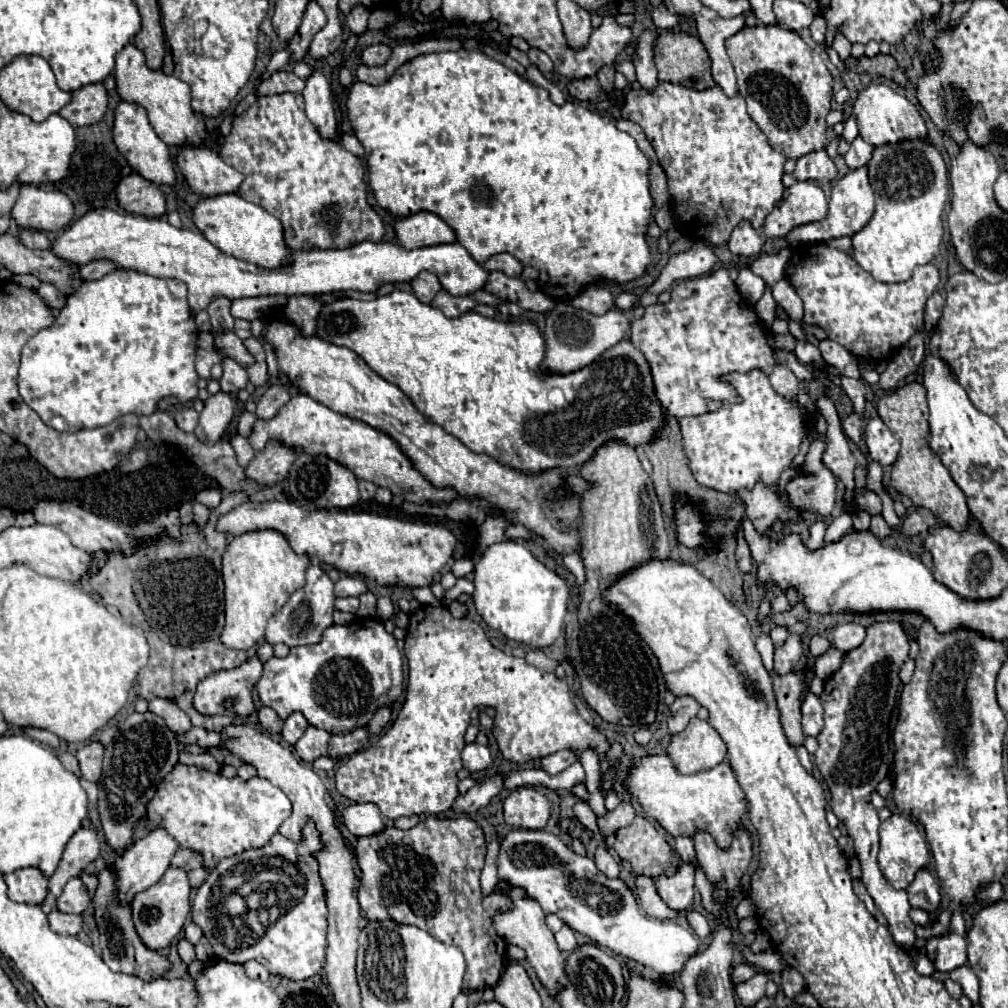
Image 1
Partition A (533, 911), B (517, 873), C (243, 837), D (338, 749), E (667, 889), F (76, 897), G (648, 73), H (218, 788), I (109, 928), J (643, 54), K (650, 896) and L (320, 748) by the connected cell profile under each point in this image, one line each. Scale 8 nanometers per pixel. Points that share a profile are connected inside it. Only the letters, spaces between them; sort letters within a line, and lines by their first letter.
A
B
C H
D
E
F
G J
I
K
L

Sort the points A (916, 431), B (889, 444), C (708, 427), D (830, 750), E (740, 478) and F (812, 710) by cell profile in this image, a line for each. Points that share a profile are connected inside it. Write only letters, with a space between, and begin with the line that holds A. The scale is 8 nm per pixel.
A
B
C E
D
F

